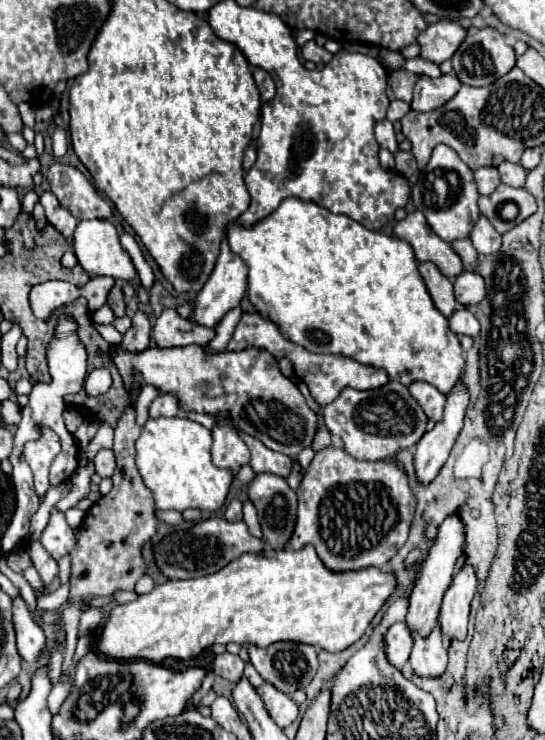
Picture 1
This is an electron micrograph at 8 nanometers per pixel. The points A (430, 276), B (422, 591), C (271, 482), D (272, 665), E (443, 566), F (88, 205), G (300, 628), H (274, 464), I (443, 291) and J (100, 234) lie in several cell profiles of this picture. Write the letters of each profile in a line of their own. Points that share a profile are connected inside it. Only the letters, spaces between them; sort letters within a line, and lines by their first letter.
A I
B E
C
D
F
G
H
J

